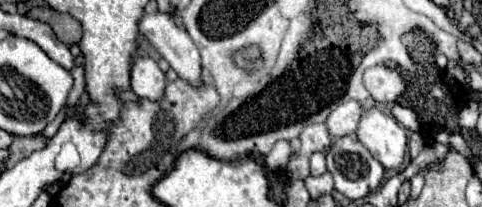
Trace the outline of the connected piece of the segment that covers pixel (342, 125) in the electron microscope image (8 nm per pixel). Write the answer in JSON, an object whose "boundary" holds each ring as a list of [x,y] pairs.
{"boundary":[[[349,101],[345,105],[339,105],[327,117],[327,129],[329,129],[331,137],[343,137],[343,135],[355,133],[359,117],[361,117],[361,105],[357,101]]]}

